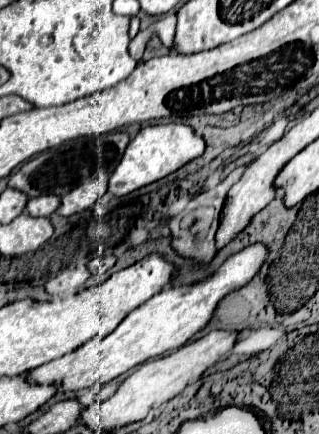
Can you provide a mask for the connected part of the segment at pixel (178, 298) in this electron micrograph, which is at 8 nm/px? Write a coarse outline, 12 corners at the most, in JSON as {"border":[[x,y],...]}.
{"border":[[269,247],[163,289],[105,339],[33,369],[79,391],[179,349],[245,287]]}

